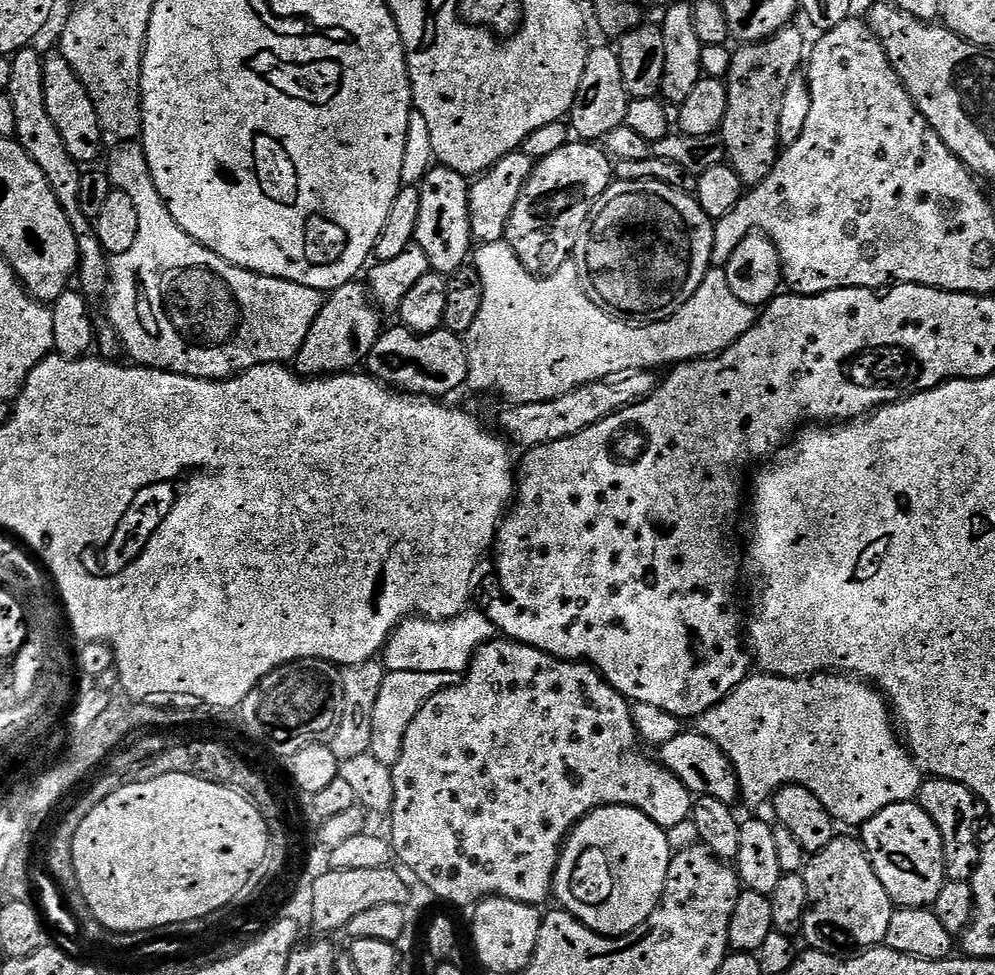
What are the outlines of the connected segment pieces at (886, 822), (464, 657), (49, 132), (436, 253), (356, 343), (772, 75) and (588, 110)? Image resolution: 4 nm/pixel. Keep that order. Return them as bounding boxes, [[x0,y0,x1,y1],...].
[[862,802,946,908],[382,610,498,677],[6,46,82,193],[415,166,473,274],[294,282,382,378],[722,26,805,185],[570,47,630,142]]

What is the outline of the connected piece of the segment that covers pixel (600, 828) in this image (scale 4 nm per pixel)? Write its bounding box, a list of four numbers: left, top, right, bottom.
[555,806,674,936]

